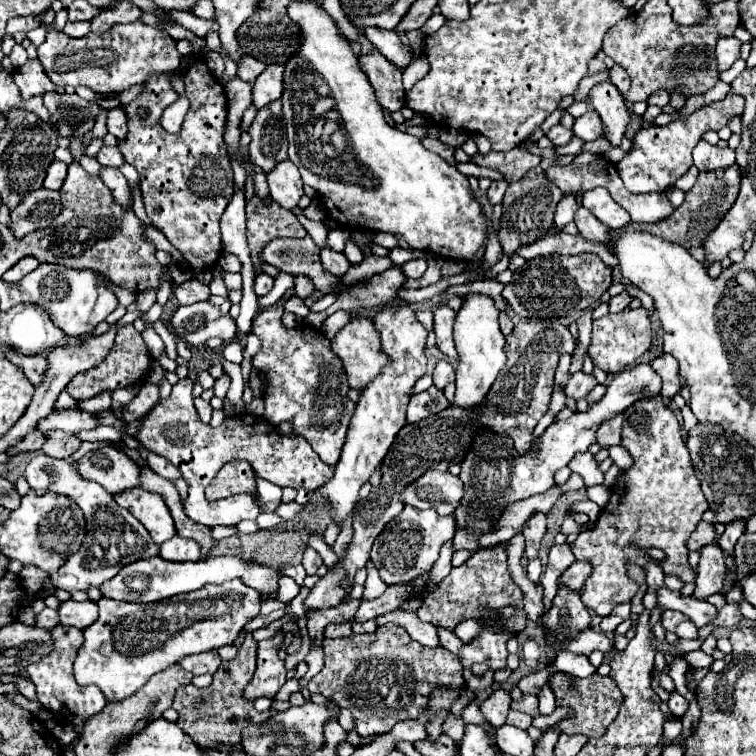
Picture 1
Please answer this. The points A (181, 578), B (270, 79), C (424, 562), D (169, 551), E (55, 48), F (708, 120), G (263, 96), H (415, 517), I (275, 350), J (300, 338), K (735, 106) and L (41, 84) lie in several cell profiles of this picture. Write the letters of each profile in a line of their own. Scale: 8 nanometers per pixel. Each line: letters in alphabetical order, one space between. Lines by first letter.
A
B G
C H
D
E
F K
I J
L

